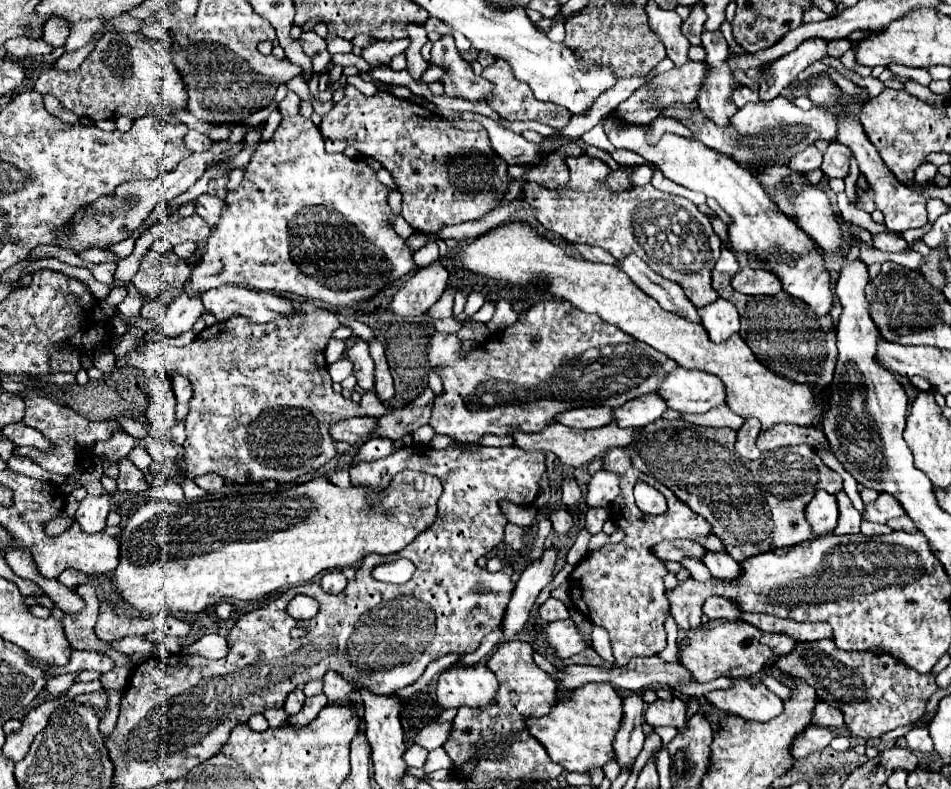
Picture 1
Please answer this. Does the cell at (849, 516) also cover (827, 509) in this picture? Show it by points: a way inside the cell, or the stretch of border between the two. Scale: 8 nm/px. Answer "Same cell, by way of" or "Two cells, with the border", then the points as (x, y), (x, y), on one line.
Two cells, with the border (831, 535), (832, 530), (834, 530), (834, 528), (836, 528), (836, 526), (838, 525), (839, 516), (839, 508), (837, 498), (835, 497), (835, 495)

